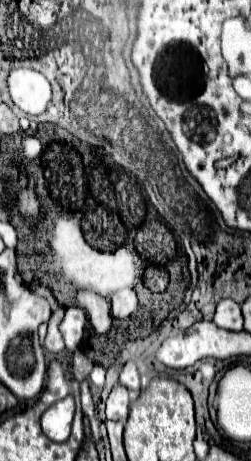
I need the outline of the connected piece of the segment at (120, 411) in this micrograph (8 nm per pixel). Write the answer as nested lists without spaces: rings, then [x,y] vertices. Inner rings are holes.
[[[116,384],[106,402],[106,418],[126,422],[128,420],[128,404],[130,404],[128,390],[124,386]]]

